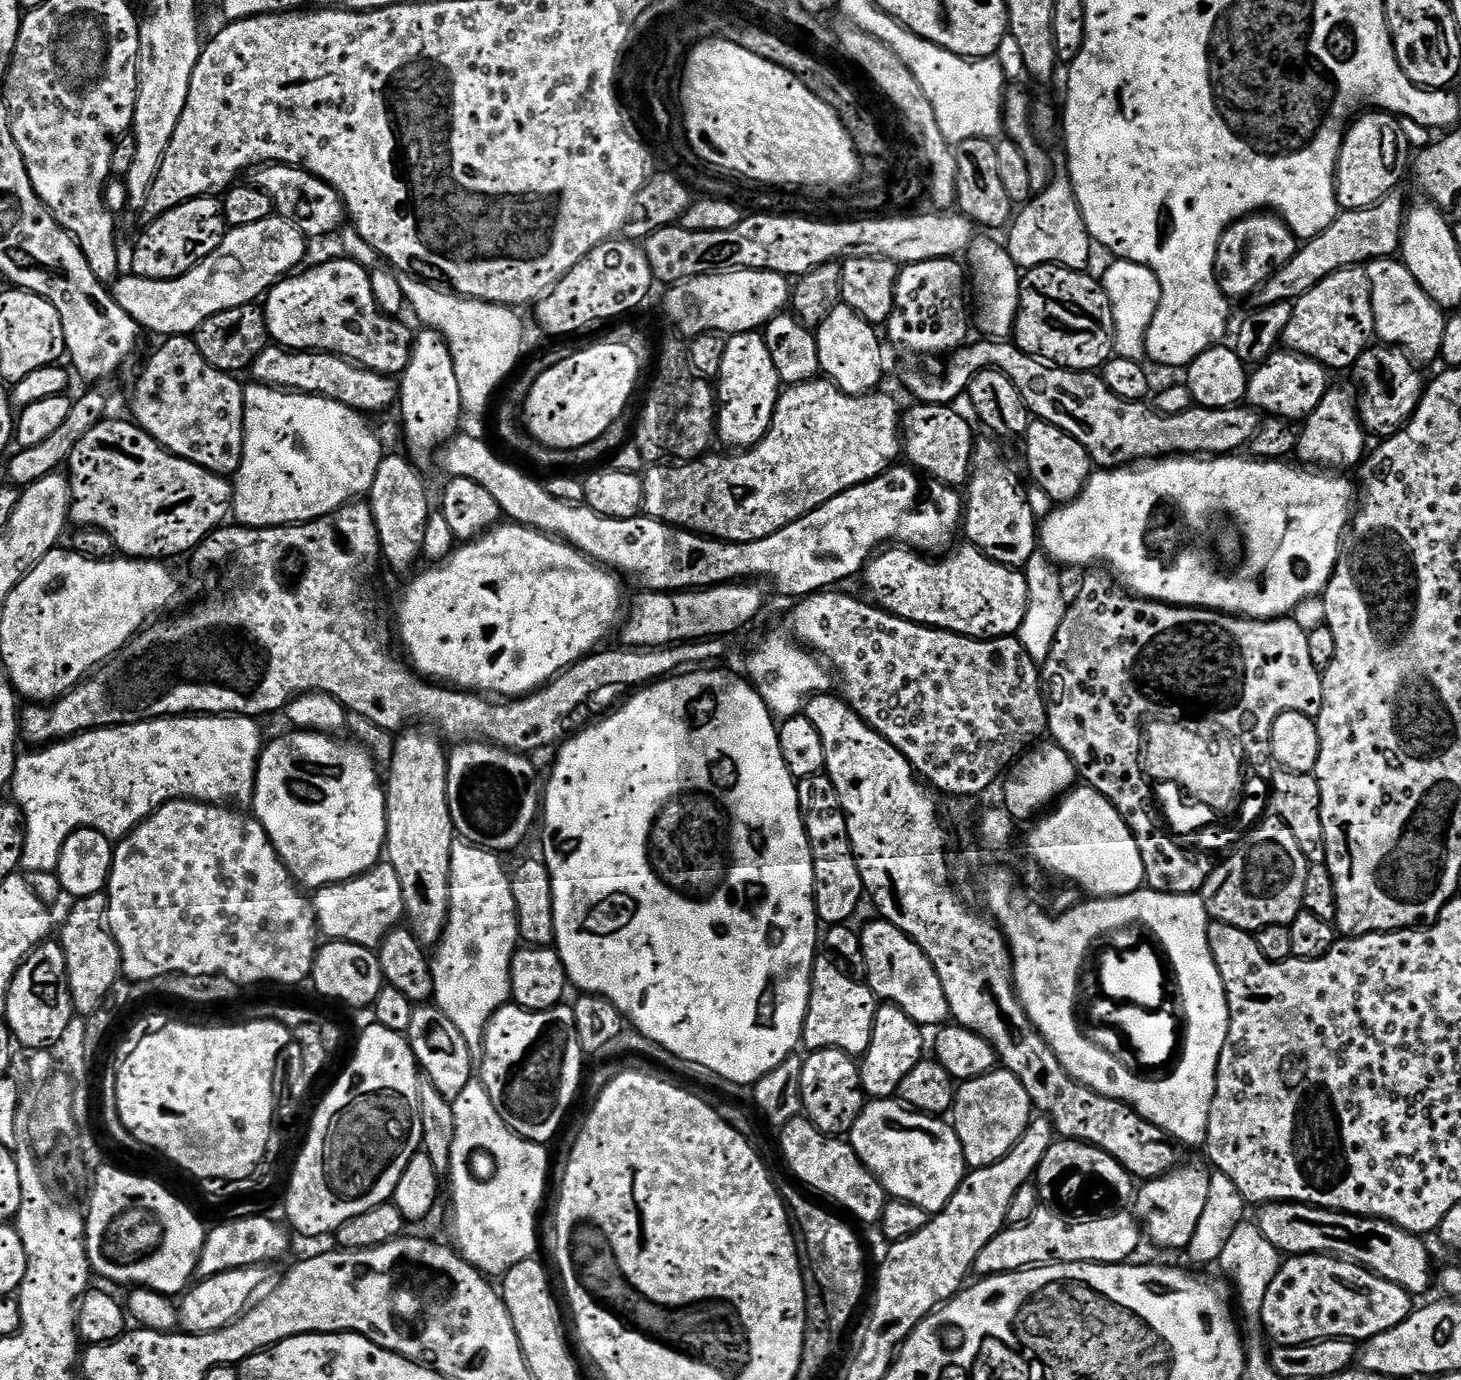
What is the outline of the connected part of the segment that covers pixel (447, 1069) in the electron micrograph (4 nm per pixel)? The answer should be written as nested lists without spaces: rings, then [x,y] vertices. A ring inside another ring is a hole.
[[[428,1002],[414,1007],[414,1018],[410,1018],[410,1030],[406,1033],[412,1053],[416,1055],[416,1063],[427,1083],[438,1090],[447,1100],[454,1101],[462,1090],[474,1079],[474,1061],[470,1054],[470,1046],[462,1033],[456,1029],[454,1022],[442,1014],[435,1003]]]

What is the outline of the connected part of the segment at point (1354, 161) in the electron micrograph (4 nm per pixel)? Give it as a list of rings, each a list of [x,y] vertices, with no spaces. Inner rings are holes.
[[[1368,110],[1352,121],[1348,133],[1344,135],[1342,150],[1336,167],[1336,203],[1344,210],[1362,210],[1382,202],[1382,198],[1393,195],[1396,188],[1410,172],[1410,156],[1408,160],[1408,136],[1404,133],[1405,125],[1391,112]]]

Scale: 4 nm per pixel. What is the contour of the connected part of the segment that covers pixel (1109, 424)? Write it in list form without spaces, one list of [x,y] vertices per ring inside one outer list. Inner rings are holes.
[[[977,339],[978,342],[969,342],[962,348],[957,348],[951,353],[948,364],[948,376],[923,376],[920,372],[912,372],[905,378],[904,384],[916,395],[915,399],[922,404],[946,404],[955,405],[959,396],[963,397],[968,391],[970,382],[983,368],[997,368],[1006,378],[1018,386],[1018,394],[1026,402],[1029,413],[1035,419],[1045,420],[1078,438],[1082,446],[1092,456],[1093,465],[1097,469],[1123,468],[1130,464],[1167,458],[1174,456],[1194,456],[1197,458],[1227,456],[1239,453],[1247,449],[1252,443],[1254,434],[1260,429],[1261,413],[1251,406],[1237,406],[1234,408],[1201,408],[1193,406],[1182,414],[1167,416],[1157,412],[1151,403],[1139,400],[1127,400],[1116,396],[1108,385],[1107,379],[1096,372],[1072,372],[1069,368],[1057,368],[1045,361],[1035,360],[1030,354],[1026,354],[1015,343],[1005,342],[1003,339]]]

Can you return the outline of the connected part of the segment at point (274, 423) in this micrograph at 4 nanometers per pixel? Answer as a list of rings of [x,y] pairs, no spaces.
[[[248,382],[244,384],[244,453],[242,466],[234,477],[231,515],[236,516],[235,523],[245,528],[281,528],[287,524],[305,524],[331,512],[337,512],[343,504],[350,504],[367,497],[368,491],[374,486],[374,474],[378,474],[378,466],[383,462],[386,449],[380,445],[374,429],[368,425],[369,417],[357,412],[342,402],[324,396],[313,396],[310,393],[285,391],[283,388],[272,387],[268,384]]]

